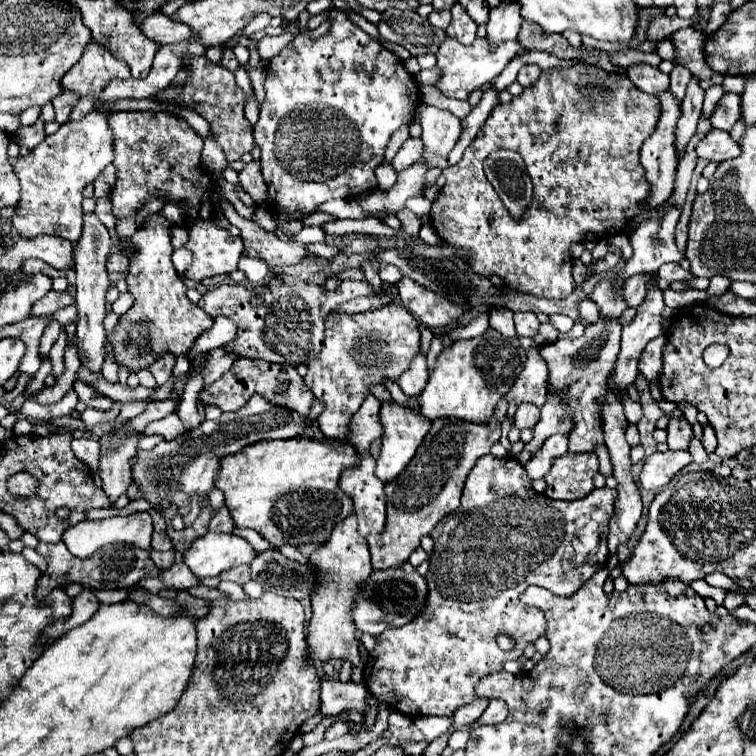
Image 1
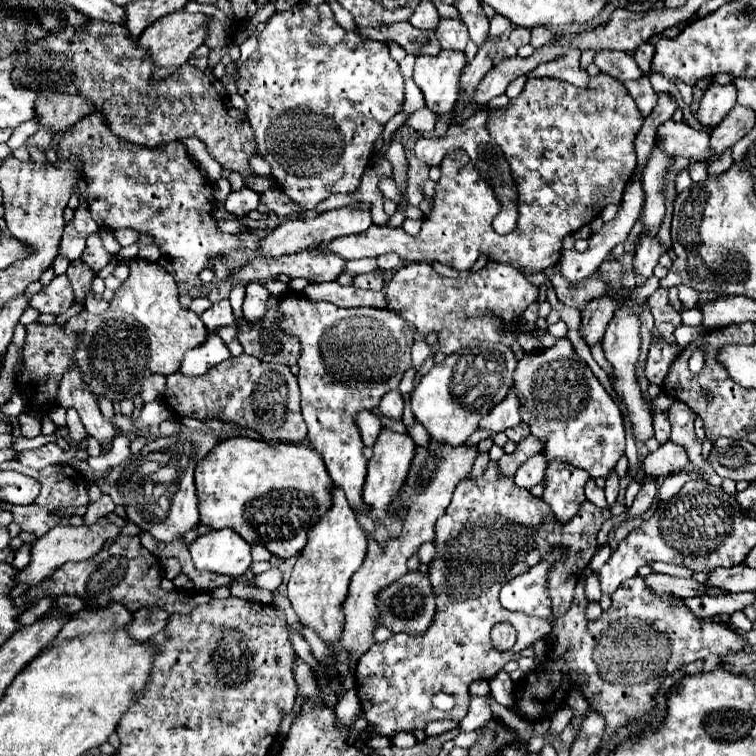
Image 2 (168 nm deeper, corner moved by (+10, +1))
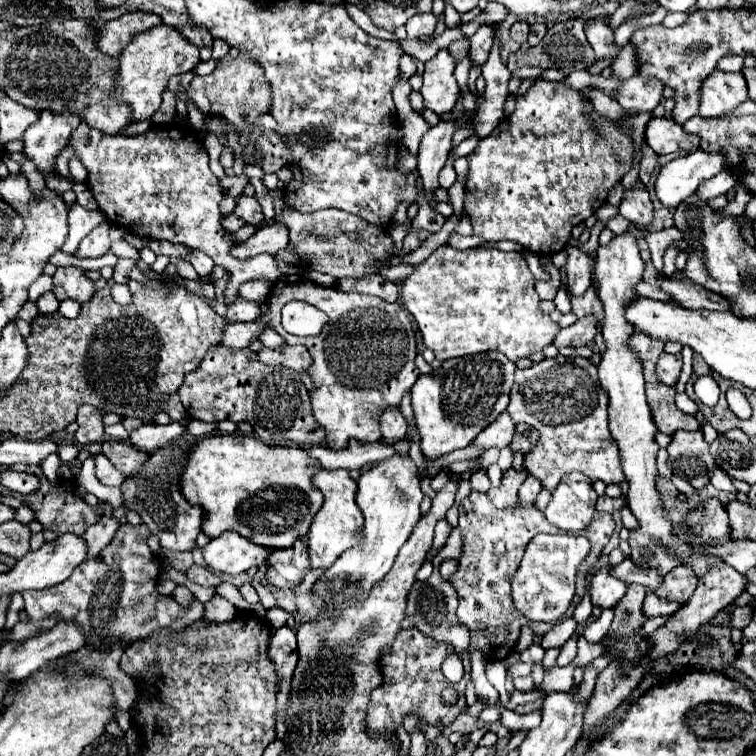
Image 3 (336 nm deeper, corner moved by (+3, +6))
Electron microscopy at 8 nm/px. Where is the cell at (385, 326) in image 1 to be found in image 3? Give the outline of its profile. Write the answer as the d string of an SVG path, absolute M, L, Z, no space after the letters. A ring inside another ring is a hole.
M298 274L280 276L270 290L268 312L254 322L228 324L224 328L222 344L228 348L246 348L262 334L266 326L274 328L288 344L302 344L312 354L312 412L326 430L326 444L330 450L345 449L350 440L358 440L361 444L380 440L380 414L388 408L398 408L402 396L410 392L420 376L414 366L416 338L410 316L398 302L390 304L370 294L324 288ZM290 300L306 300L328 314L330 320L318 336L300 338L284 330L280 324L280 310Z

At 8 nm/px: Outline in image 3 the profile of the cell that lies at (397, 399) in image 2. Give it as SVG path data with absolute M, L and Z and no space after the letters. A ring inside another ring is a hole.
M386 410L380 418L380 426L382 426L382 444L394 446L398 440L402 440L406 436L406 420L400 414L400 410Z

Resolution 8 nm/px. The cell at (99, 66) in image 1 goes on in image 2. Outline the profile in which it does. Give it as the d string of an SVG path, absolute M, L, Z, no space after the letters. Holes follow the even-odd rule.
M39 95L35 111L41 125L47 125L57 133L89 115L93 111L93 103L89 103L89 97L85 95L49 95L49 99Z

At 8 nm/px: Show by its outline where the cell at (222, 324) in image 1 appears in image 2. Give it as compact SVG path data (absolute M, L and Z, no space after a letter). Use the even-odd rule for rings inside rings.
M223 299L223 301L219 301L219 303L213 303L213 305L201 315L201 319L203 319L209 335L217 333L217 329L223 327L223 325L231 325L231 323L235 321L235 317L233 317L229 299Z

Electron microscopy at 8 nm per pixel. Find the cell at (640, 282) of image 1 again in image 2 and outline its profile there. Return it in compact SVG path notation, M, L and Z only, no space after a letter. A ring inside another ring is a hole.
M609 295L593 299L585 307L581 319L581 335L587 345L595 345L605 335L605 327L609 325L609 319L613 319L613 311L617 311L617 301L609 299Z

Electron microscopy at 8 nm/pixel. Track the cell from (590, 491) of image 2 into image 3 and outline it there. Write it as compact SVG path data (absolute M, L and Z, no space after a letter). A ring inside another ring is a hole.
M600 496L600 498L598 498L598 504L596 504L596 510L598 510L598 512L608 512L608 514L612 514L612 512L624 508L624 504L626 504L624 498L608 498L608 496Z

